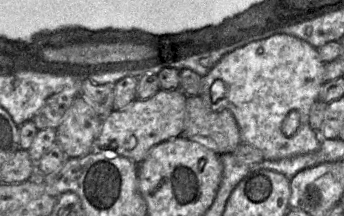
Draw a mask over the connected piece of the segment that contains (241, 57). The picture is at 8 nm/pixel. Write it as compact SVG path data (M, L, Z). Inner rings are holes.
M285 34L274 35L225 55L202 77L199 96L213 111L229 110L240 130L242 143L259 149L265 160L276 161L316 152L324 139L311 129L309 111L325 83L325 64L317 49L306 41ZM294 110L300 114L300 125L294 135L286 137L282 132L282 123Z

